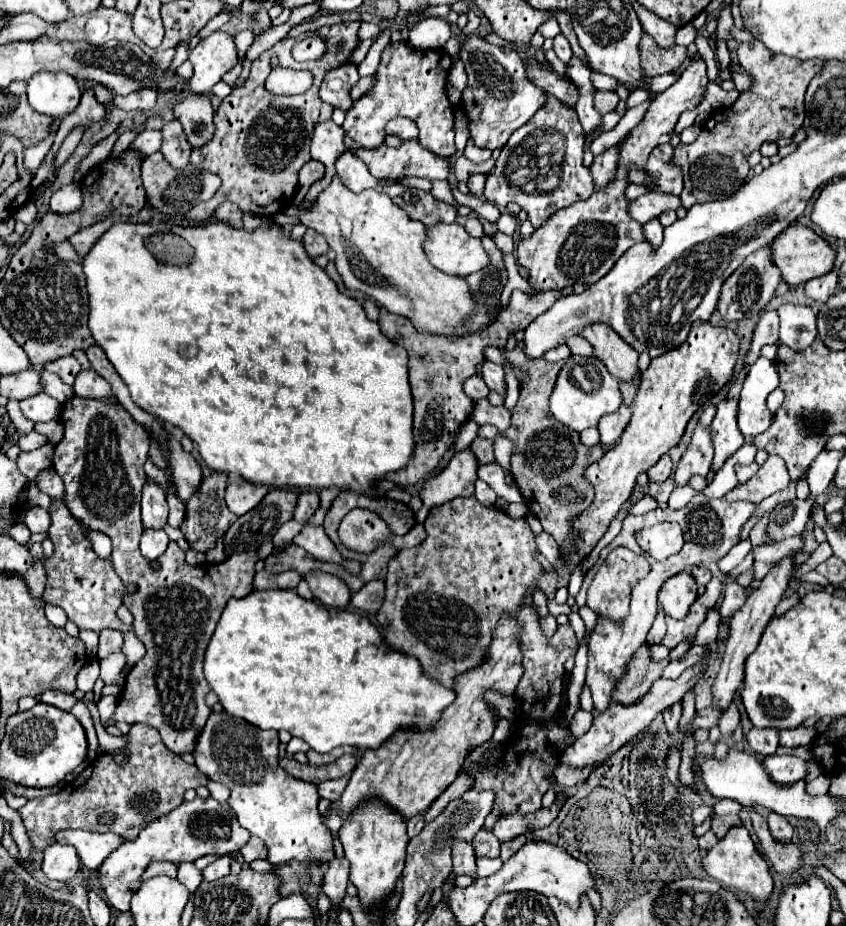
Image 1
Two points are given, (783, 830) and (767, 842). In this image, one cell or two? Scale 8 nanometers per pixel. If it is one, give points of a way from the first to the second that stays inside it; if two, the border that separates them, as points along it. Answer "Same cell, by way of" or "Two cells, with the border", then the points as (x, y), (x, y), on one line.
Two cells, with the border (768, 825), (768, 827), (770, 828), (770, 833), (772, 834), (772, 837), (775, 840), (781, 843), (791, 842)

